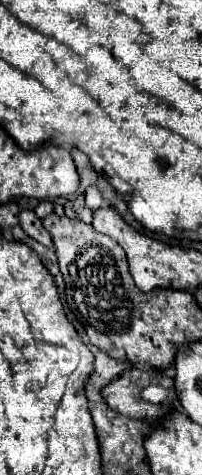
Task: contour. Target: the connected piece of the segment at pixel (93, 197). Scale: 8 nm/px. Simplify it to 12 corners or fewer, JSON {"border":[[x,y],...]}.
{"border":[[96,187],[86,191],[86,207],[98,211],[102,195]]}

